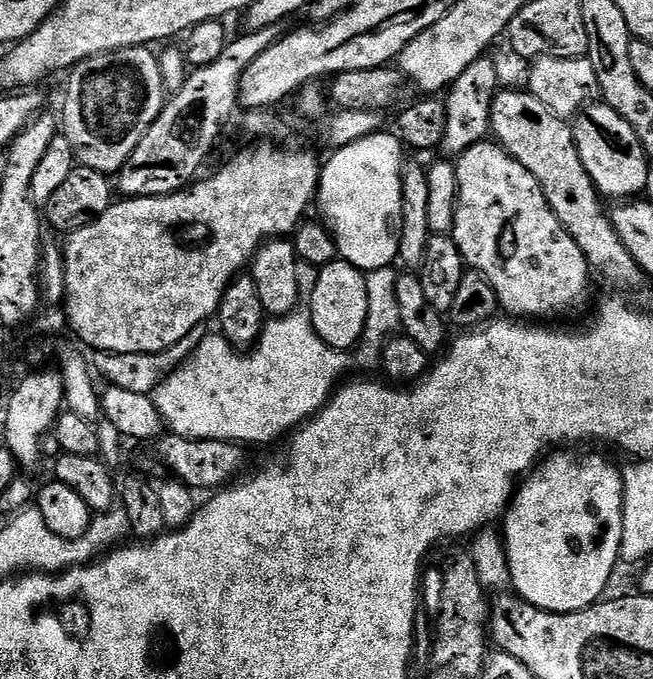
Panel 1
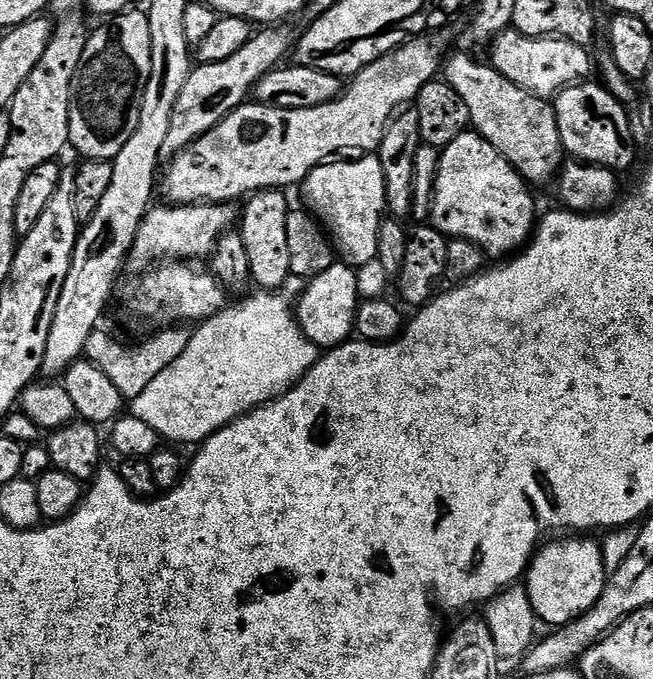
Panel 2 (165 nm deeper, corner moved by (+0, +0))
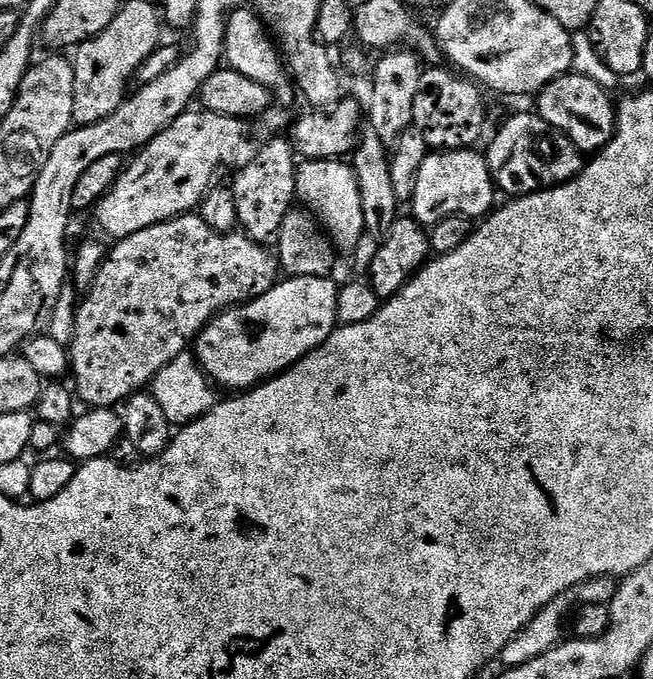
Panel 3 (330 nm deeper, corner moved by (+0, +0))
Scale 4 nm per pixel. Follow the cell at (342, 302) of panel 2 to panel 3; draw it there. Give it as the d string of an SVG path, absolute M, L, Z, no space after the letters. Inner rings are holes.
M291 278L281 279L270 291L247 304L238 304L225 308L200 331L194 341L194 355L200 369L206 373L213 385L221 389L233 384L236 390L251 390L273 376L280 375L287 368L297 364L306 354L310 354L318 346L326 342L328 335L336 331L336 311L338 310L338 294L340 289L335 279Z

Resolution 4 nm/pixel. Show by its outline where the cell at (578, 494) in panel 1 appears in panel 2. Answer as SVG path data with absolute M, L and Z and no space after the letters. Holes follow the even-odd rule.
M580 534L573 535L571 538L553 540L556 541L553 544L545 543L533 556L526 573L526 587L530 602L536 611L537 621L544 623L545 620L546 623L552 624L548 626L563 626L576 620L582 614L586 614L586 610L590 610L590 606L594 606L594 602L598 602L606 583L604 550L599 539L585 538Z

